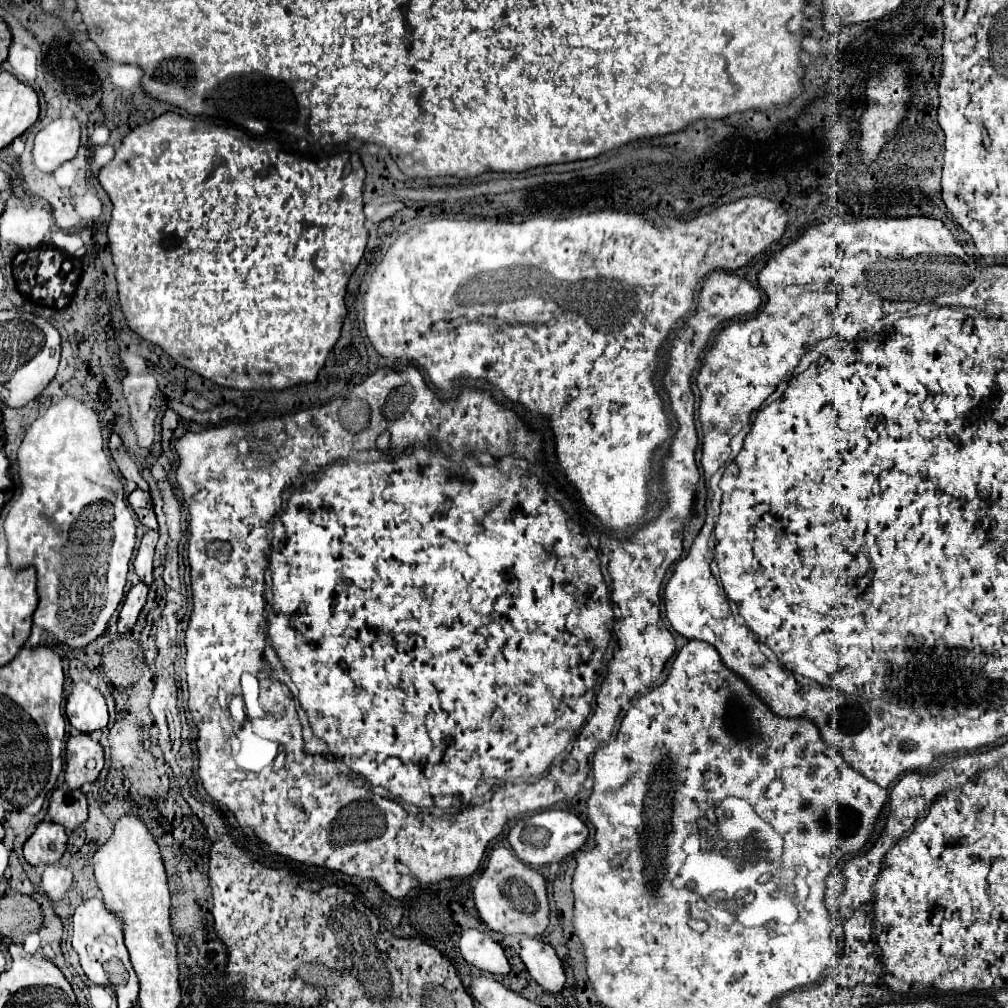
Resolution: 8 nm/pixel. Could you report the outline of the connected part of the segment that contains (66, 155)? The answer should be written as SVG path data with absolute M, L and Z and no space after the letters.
M60 117L38 131L34 139L34 163L40 171L50 173L70 161L80 145L80 123L74 117Z

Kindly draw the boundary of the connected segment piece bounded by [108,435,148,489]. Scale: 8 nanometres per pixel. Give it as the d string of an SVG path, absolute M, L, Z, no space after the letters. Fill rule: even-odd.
M112 435L108 447L110 447L110 453L112 453L114 461L116 461L118 471L120 471L126 479L132 479L140 489L148 489L148 483L142 479L142 475L140 475L140 471L138 471L138 467L136 467L136 463L134 463L134 459L128 455L128 451L126 451L126 447L124 447L124 443L122 443L122 437Z

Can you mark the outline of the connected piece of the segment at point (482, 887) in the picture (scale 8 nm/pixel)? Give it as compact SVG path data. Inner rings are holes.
M496 847L490 857L488 865L478 877L472 887L474 903L482 917L482 921L500 933L520 933L528 937L540 935L548 925L548 897L546 897L546 881L544 877L532 869L530 865L522 863L516 855L512 855L506 847Z

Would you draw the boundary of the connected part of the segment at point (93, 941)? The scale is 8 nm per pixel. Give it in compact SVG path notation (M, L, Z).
M92 897L76 907L74 917L72 917L72 927L74 927L72 929L72 947L80 957L80 965L82 965L84 973L96 985L110 985L110 979L102 967L104 961L108 961L112 957L118 957L124 961L128 955L126 945L124 945L124 929L122 929L120 917L114 911L108 911L102 897Z

